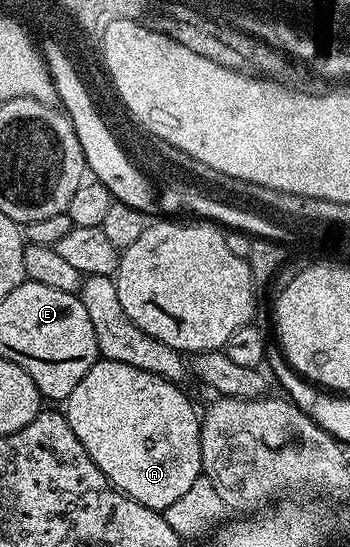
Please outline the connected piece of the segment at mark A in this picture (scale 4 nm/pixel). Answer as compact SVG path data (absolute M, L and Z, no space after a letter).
M100 358L88 374L76 382L76 390L72 390L64 402L68 426L72 426L76 438L80 438L84 450L88 450L88 458L100 466L112 487L144 506L159 510L183 497L191 489L192 482L202 474L200 412L178 388L181 387L175 381L160 378L148 370L136 370L136 366L128 366L128 362Z

